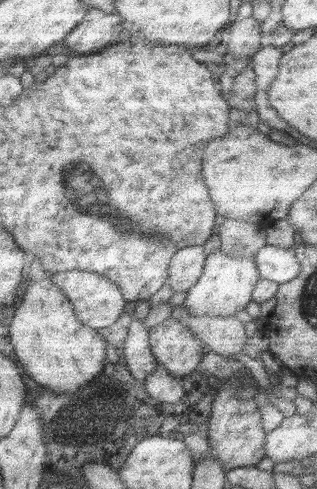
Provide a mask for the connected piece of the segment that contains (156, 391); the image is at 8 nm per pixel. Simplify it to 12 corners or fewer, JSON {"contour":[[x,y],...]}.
{"contour":[[160,365],[144,379],[145,393],[156,403],[177,403],[180,378]]}

